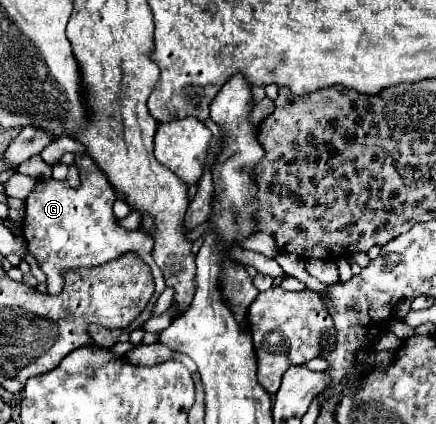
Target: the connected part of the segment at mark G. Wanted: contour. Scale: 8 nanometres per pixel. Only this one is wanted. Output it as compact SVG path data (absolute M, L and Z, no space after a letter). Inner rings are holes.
M77 156L77 166L81 170L79 188L71 188L67 182L59 182L55 178L39 178L33 192L25 200L23 236L27 240L27 250L35 256L41 270L45 272L47 292L51 295L61 293L64 286L63 272L67 268L99 266L119 258L123 252L133 250L149 264L155 278L155 292L147 304L147 312L153 312L159 294L165 290L163 272L153 260L155 240L145 232L129 232L117 224L113 214L115 194L91 158Z

